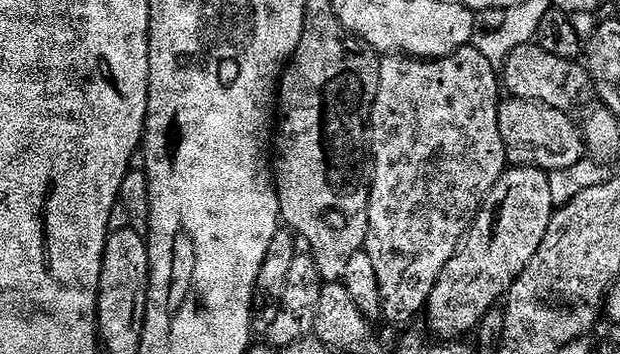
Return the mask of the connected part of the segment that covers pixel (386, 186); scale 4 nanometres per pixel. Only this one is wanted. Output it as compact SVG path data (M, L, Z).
M473 45L460 47L456 55L449 55L445 59L418 59L406 57L400 53L393 53L389 59L378 68L378 77L375 84L376 98L373 100L371 126L369 137L378 145L375 151L376 160L371 164L371 186L369 187L369 230L367 232L367 258L371 261L373 272L381 288L379 299L383 307L383 315L393 323L405 323L413 319L417 314L426 310L429 294L435 285L435 281L443 273L443 269L451 262L462 246L463 240L468 236L479 212L486 206L487 200L493 194L493 186L499 181L499 177L507 169L505 158L505 143L501 140L501 131L497 128L497 113L499 110L499 98L497 99L497 87L499 91L499 75L490 67L487 59L477 52Z

